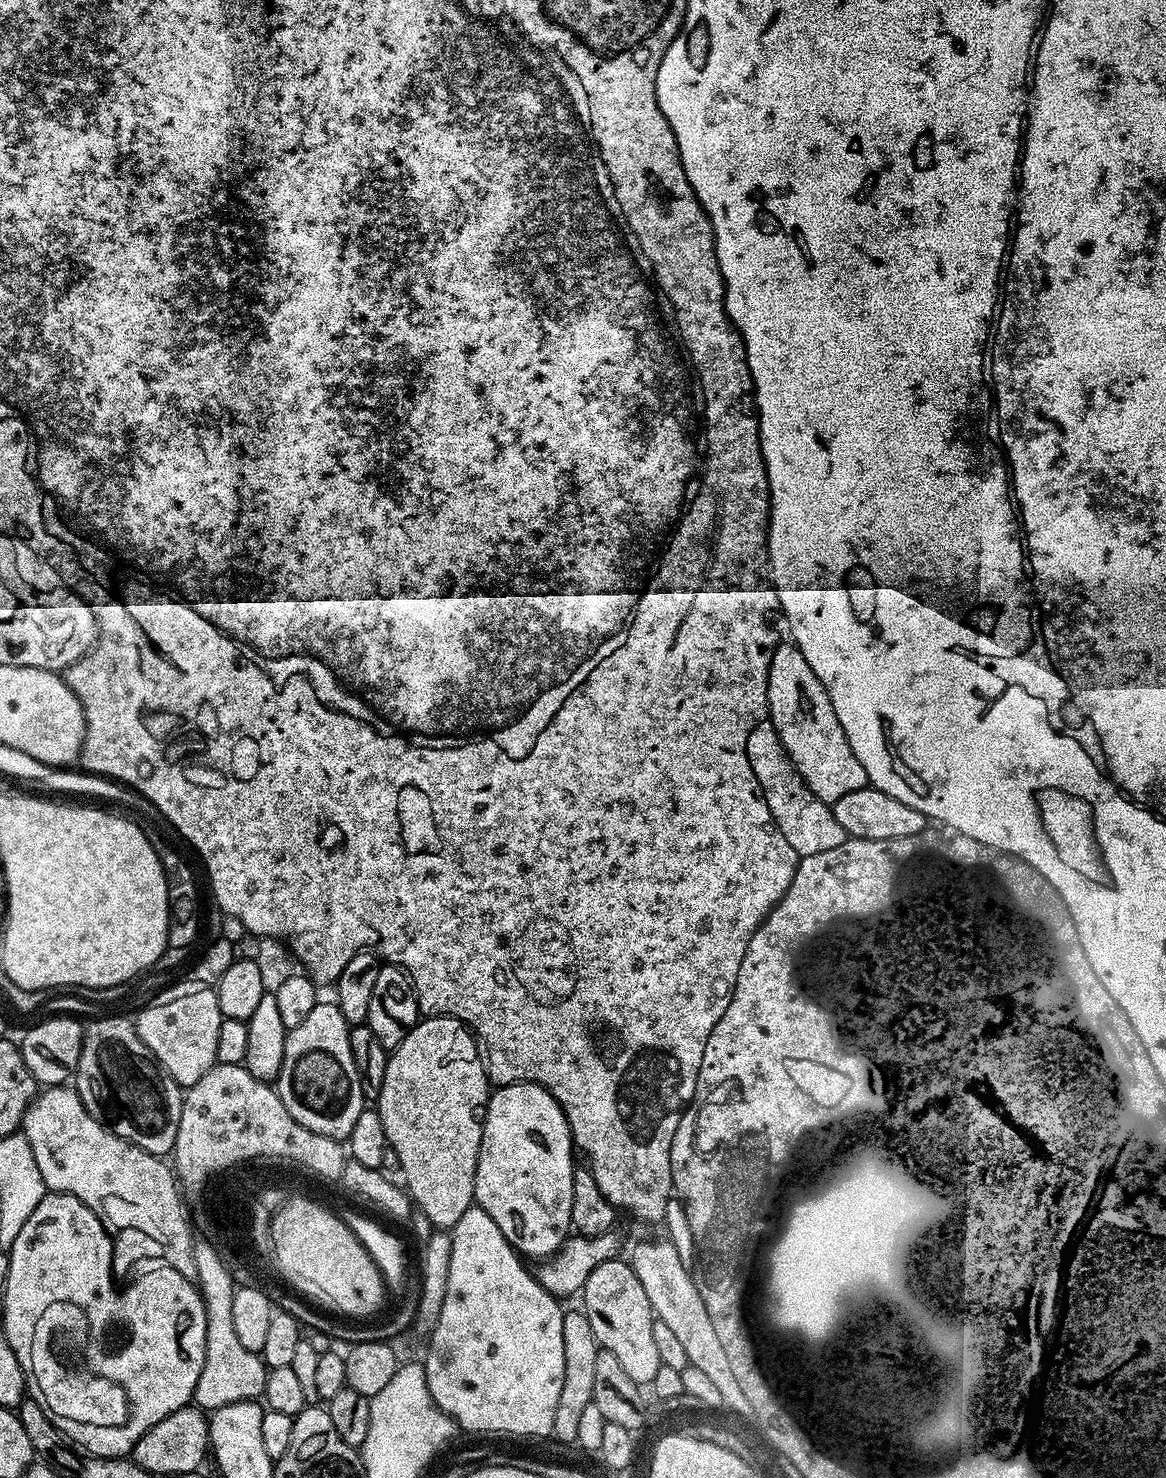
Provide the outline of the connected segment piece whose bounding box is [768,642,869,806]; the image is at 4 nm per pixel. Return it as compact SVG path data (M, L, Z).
M791 642L777 643L776 653L770 662L768 675L768 714L772 725L782 738L782 746L790 754L798 774L829 806L854 790L869 787L866 769L858 762L850 742L846 742L846 730L830 706L830 694L818 682L818 674L810 670L810 662L802 658L798 646Z

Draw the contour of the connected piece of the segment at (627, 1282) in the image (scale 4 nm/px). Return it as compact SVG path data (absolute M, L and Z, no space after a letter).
M619 1258L595 1266L594 1272L586 1280L582 1298L582 1310L586 1318L590 1318L597 1345L617 1356L624 1373L638 1386L651 1385L662 1362L660 1344L656 1341L657 1325L654 1323L650 1298L646 1298L646 1290L642 1290L642 1282L638 1282L638 1274L634 1274L631 1263Z

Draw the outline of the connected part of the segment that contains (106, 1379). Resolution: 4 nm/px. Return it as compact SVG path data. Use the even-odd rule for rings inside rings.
M48 1192L42 1198L42 1202L38 1202L34 1214L30 1214L30 1218L26 1218L26 1226L22 1226L18 1238L14 1238L8 1252L6 1306L2 1310L2 1316L4 1316L2 1331L10 1342L10 1350L14 1350L14 1354L22 1366L27 1395L34 1402L38 1402L38 1406L44 1411L46 1418L50 1418L50 1422L59 1430L61 1437L68 1439L69 1436L78 1447L85 1448L85 1450L80 1450L83 1450L88 1456L124 1458L131 1453L138 1438L142 1438L142 1434L146 1434L146 1430L150 1426L162 1422L162 1418L174 1414L174 1410L189 1407L193 1403L198 1378L202 1374L202 1366L206 1362L206 1310L199 1287L182 1274L178 1274L176 1268L167 1266L156 1266L153 1272L138 1277L129 1288L124 1288L119 1292L112 1285L114 1283L112 1274L114 1253L112 1253L111 1239L113 1240L113 1237L100 1221L99 1216L91 1212L81 1200L65 1192ZM44 1300L76 1300L76 1304L88 1304L88 1308L92 1308L92 1328L28 1328L28 1324L32 1324L32 1312L36 1312L36 1316L40 1316L40 1308L44 1308ZM56 1360L62 1364L68 1364L68 1366L76 1366L76 1370L66 1372Z

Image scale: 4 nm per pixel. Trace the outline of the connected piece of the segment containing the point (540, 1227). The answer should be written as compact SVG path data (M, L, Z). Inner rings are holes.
M517 1082L515 1084L505 1084L497 1087L488 1097L488 1107L484 1110L484 1129L482 1130L482 1142L480 1143L480 1153L478 1154L478 1166L476 1167L476 1198L475 1203L494 1222L498 1222L498 1230L512 1244L513 1248L520 1253L521 1257L540 1256L539 1258L552 1257L567 1240L573 1231L572 1219L570 1218L570 1206L572 1205L572 1173L574 1163L572 1164L572 1152L574 1153L574 1137L572 1131L568 1128L568 1120L560 1108L560 1104L549 1094L541 1084L529 1084L527 1082Z

